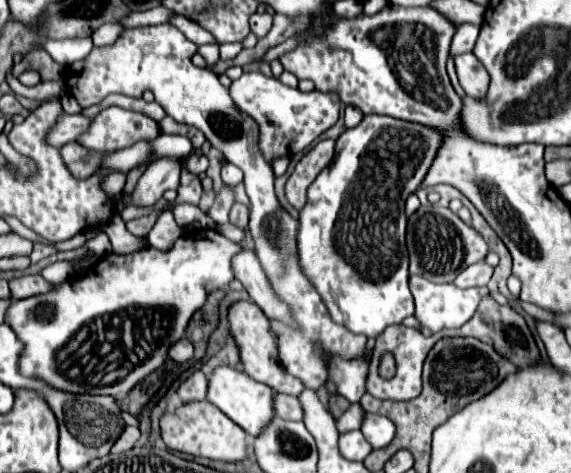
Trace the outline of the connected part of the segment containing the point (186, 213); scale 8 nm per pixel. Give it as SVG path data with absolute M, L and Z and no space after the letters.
M176 204L172 208L172 214L176 218L178 226L188 226L192 222L200 222L202 228L214 228L214 220L210 216L206 216L198 206L194 204Z

